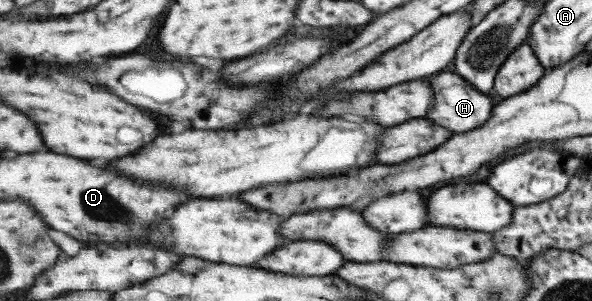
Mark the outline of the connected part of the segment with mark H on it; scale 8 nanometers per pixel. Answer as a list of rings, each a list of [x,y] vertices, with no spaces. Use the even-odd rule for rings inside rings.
[[[442,71],[439,74],[429,76],[433,80],[435,94],[435,105],[431,107],[429,119],[434,120],[455,133],[465,133],[481,127],[491,115],[493,115],[493,101],[483,92],[477,91],[467,80],[463,79],[460,74]]]

